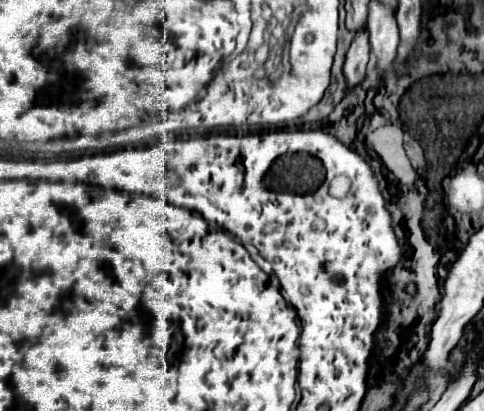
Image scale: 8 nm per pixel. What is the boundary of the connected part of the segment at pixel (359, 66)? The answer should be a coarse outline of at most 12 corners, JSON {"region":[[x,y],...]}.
{"region":[[366,31],[352,37],[344,75],[348,87],[362,81],[370,57]]}

